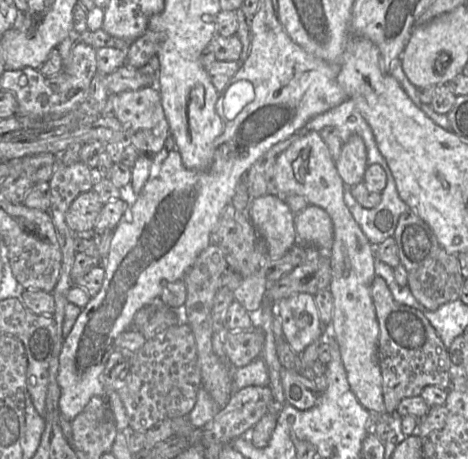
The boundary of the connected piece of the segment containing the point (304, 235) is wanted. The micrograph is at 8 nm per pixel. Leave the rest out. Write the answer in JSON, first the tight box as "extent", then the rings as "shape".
{"extent":[295,204,334,252],"shape":[[[309,204],[295,214],[297,243],[329,252],[334,242],[334,228],[329,214],[319,206]]]}

